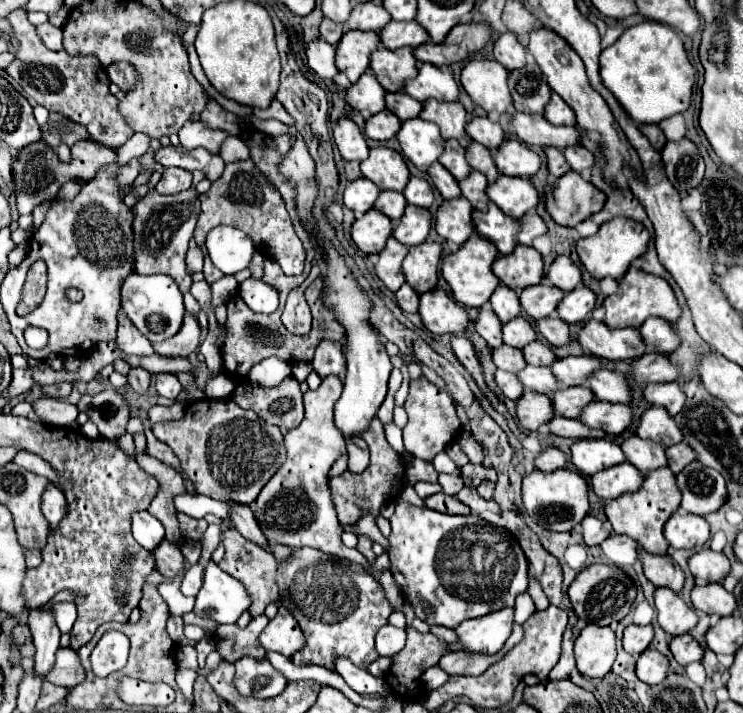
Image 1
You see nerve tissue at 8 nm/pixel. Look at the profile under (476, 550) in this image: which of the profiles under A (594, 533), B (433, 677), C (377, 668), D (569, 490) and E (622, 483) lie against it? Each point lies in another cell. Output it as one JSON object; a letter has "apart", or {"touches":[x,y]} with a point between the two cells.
{"A":"apart","B":"apart","C":"apart","D":"apart","E":"apart"}

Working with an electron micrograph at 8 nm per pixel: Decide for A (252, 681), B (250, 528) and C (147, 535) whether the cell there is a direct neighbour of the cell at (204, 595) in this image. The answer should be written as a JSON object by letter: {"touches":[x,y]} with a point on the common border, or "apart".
{"A":"apart","B":"apart","C":"apart"}

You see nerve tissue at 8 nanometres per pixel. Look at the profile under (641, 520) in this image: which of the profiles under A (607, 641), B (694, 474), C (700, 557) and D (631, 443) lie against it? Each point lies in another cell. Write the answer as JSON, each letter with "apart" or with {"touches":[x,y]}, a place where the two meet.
{"A":"apart","B":{"touches":[680,491]},"C":"apart","D":{"touches":[655,469]}}

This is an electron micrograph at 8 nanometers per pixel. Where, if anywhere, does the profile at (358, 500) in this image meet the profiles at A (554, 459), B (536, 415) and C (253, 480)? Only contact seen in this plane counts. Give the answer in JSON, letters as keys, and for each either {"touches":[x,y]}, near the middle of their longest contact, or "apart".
{"A":"apart","B":"apart","C":"apart"}

